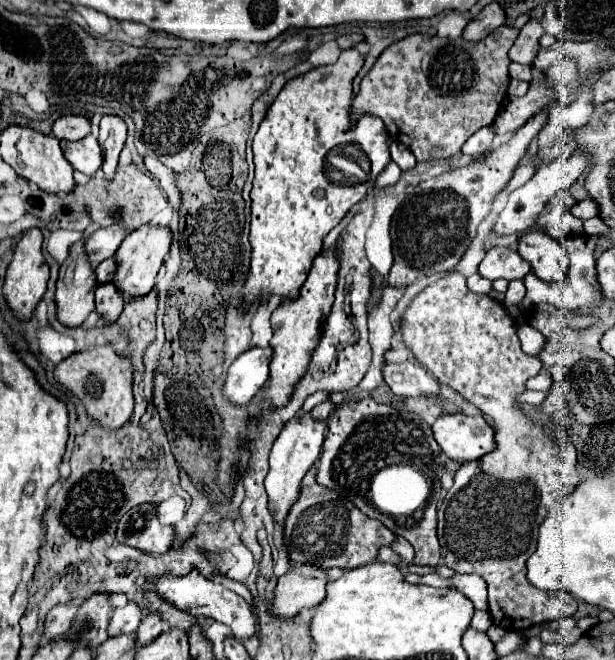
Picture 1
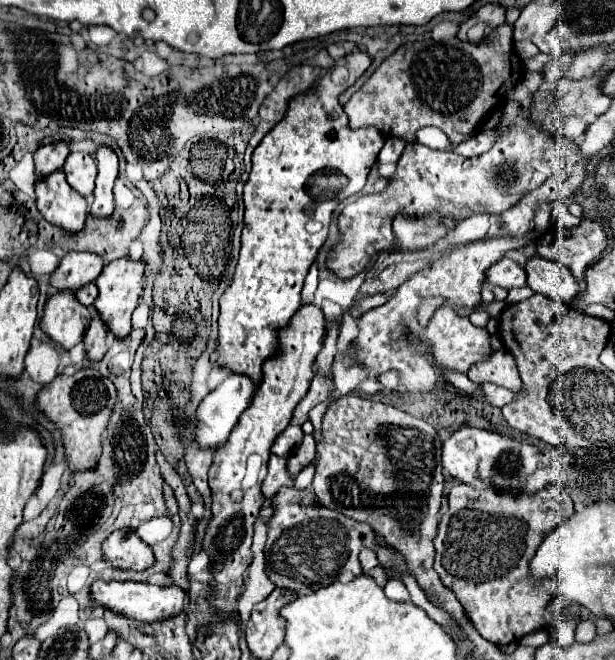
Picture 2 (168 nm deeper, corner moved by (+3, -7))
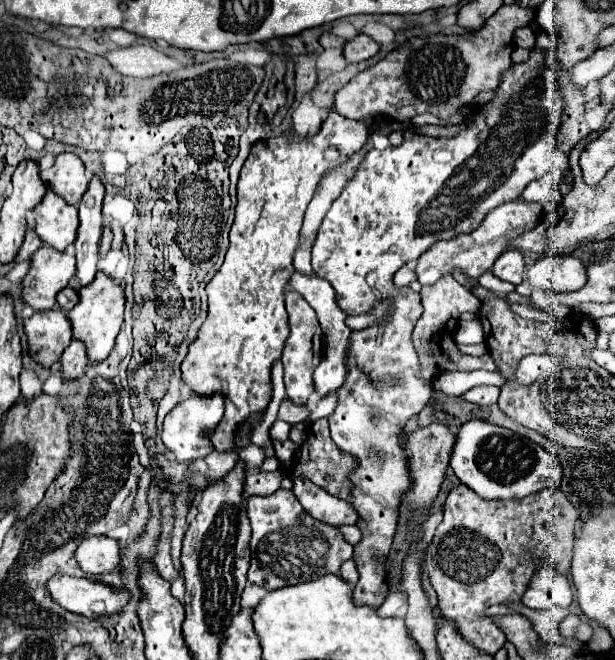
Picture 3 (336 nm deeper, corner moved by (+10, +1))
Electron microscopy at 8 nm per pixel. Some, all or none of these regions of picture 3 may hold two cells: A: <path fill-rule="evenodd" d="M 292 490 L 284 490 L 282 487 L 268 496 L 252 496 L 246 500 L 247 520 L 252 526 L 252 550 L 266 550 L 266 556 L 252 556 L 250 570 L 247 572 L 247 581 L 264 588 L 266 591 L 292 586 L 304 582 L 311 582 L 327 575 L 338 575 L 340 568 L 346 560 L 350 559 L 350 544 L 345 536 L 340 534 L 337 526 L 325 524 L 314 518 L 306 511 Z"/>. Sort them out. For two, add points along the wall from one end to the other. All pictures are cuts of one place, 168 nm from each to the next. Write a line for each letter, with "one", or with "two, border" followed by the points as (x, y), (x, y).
A: one

